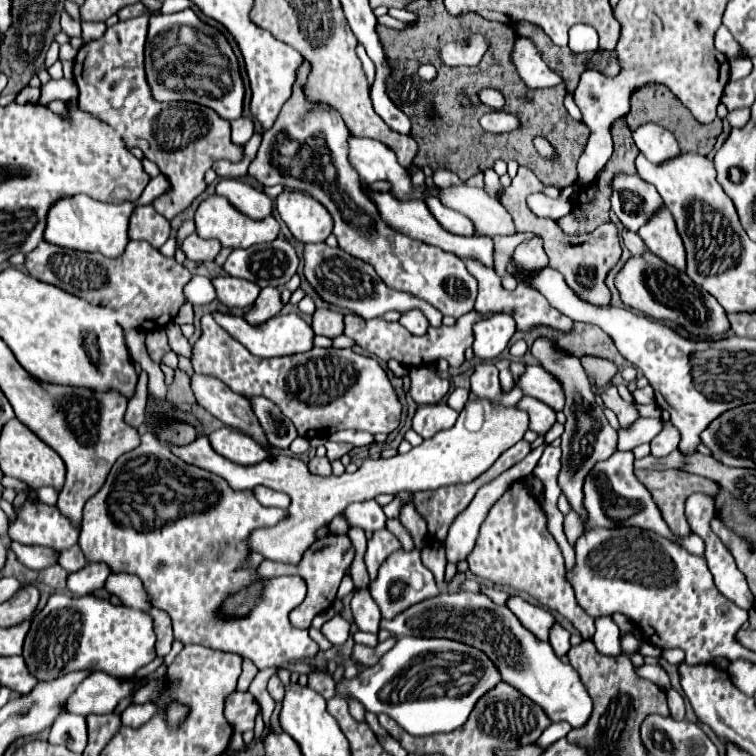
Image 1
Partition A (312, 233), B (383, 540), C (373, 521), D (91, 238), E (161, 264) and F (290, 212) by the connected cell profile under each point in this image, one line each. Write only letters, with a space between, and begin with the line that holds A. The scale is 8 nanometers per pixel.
A F
B
C
D
E

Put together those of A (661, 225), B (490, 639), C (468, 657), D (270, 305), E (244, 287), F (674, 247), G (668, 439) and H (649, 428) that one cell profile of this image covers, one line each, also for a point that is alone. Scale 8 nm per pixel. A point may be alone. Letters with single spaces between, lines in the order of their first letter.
A F
B
C
D
E
G
H

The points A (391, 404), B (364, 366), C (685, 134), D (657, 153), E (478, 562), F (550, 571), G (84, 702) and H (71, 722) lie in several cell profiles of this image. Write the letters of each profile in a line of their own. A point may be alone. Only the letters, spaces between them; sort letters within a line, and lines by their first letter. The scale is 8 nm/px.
A B
C
D
E F
G
H

